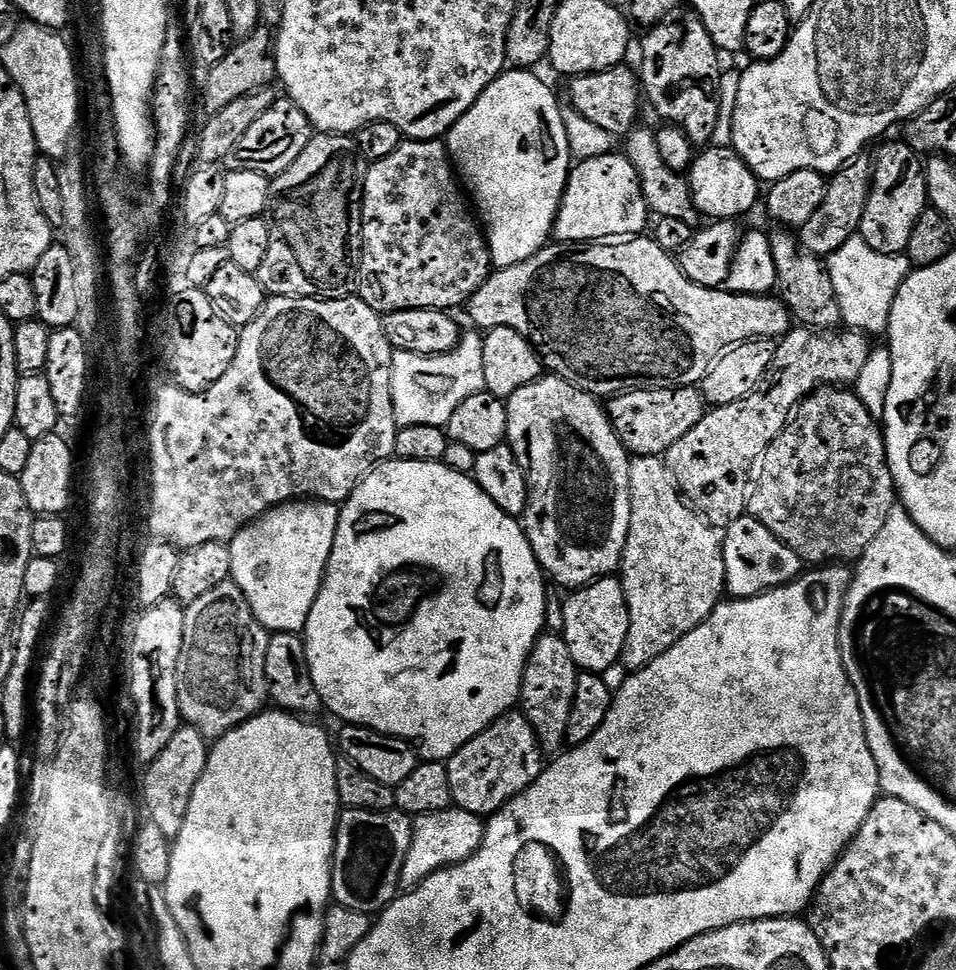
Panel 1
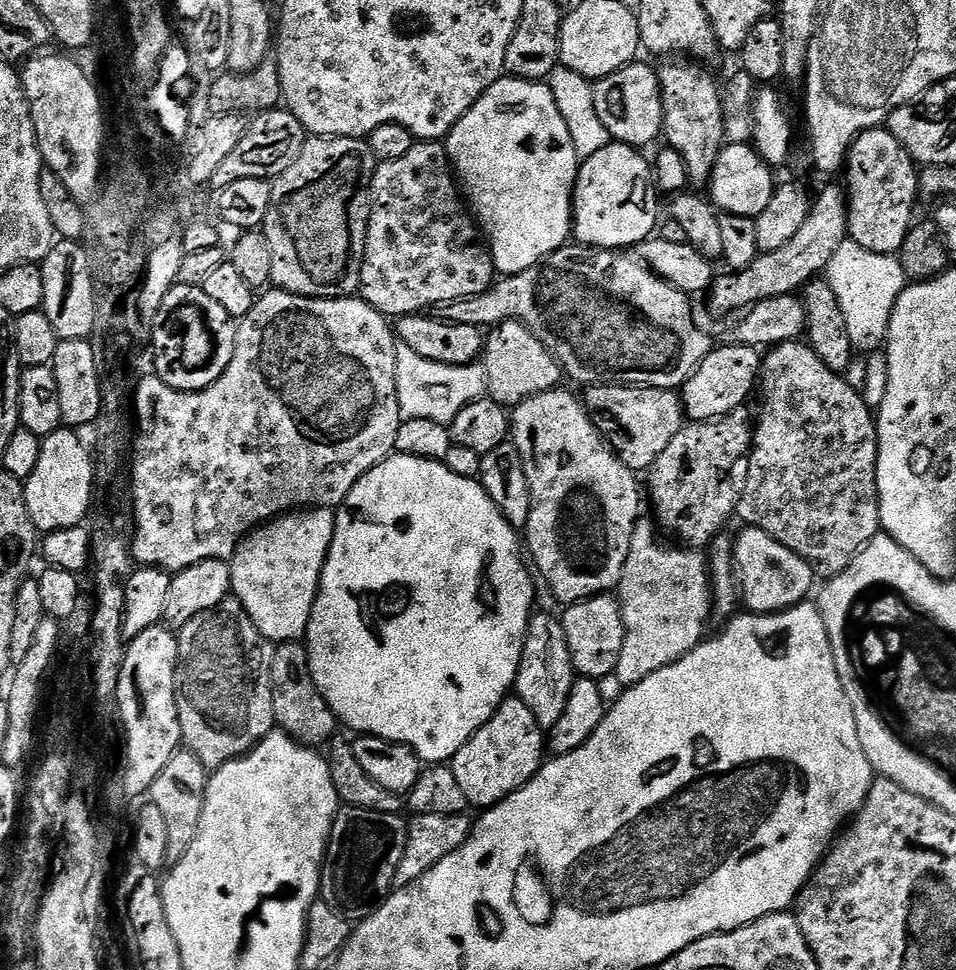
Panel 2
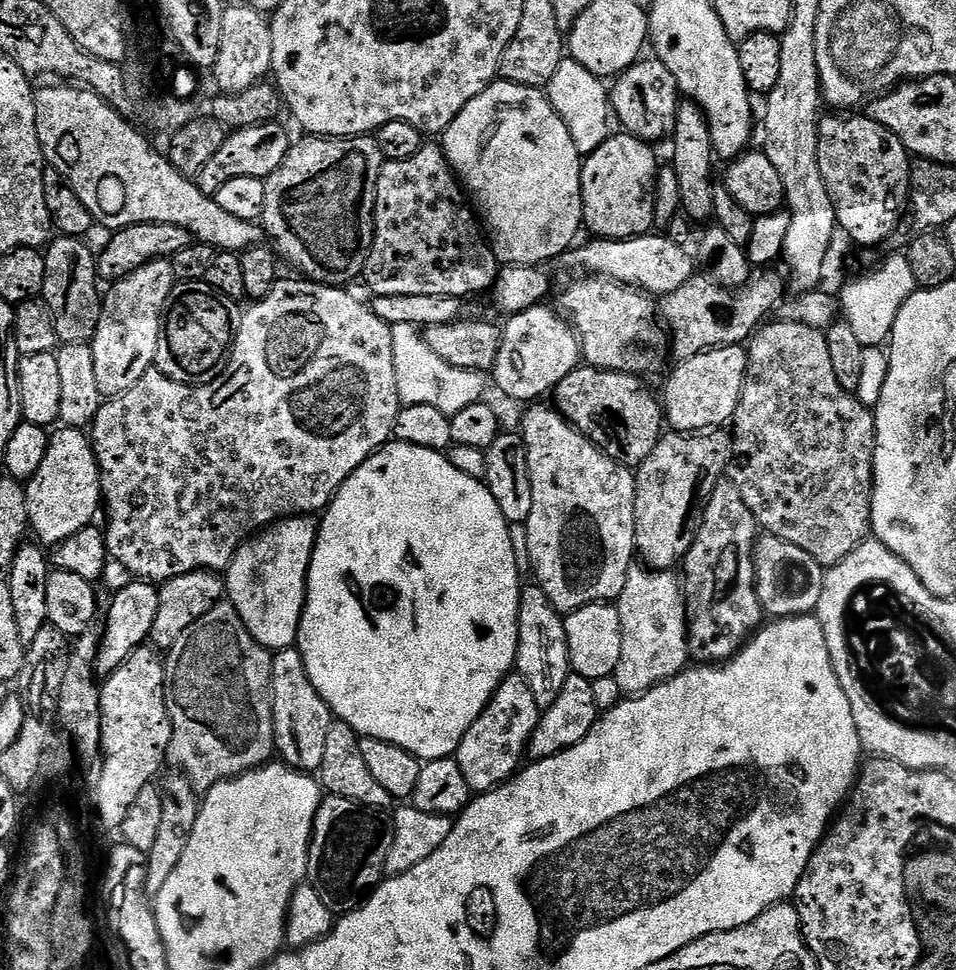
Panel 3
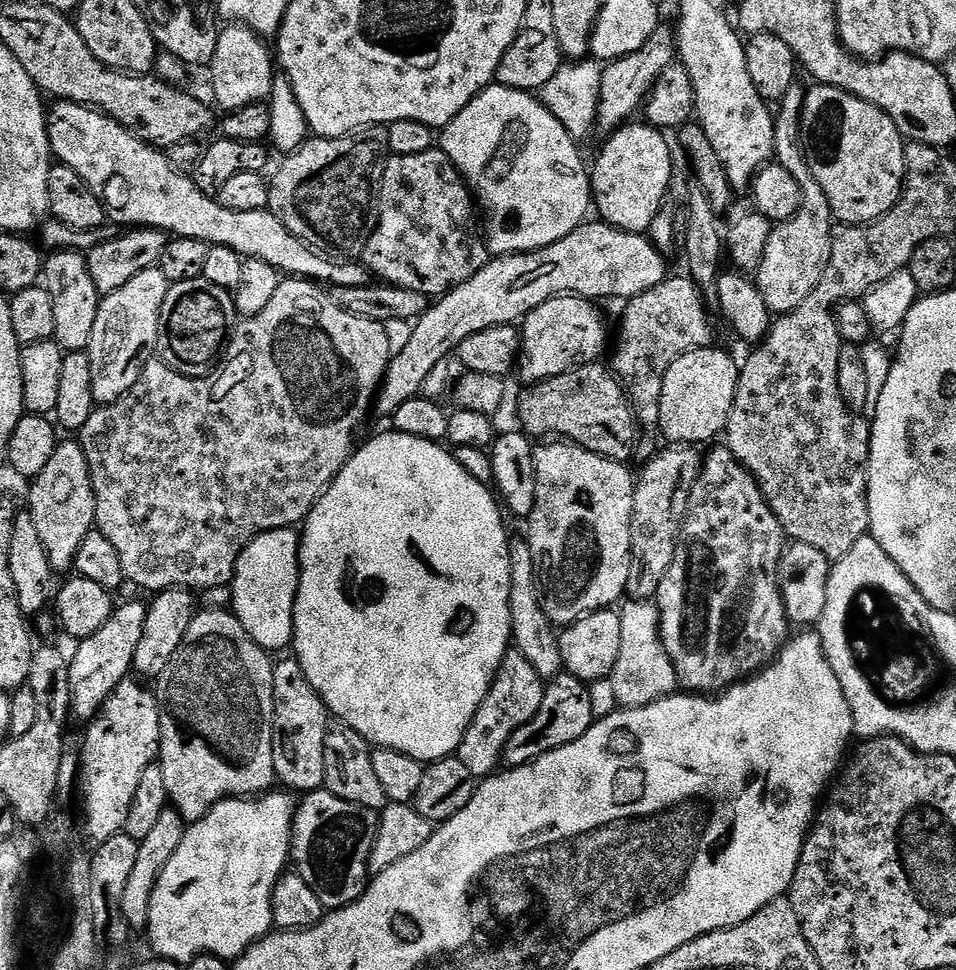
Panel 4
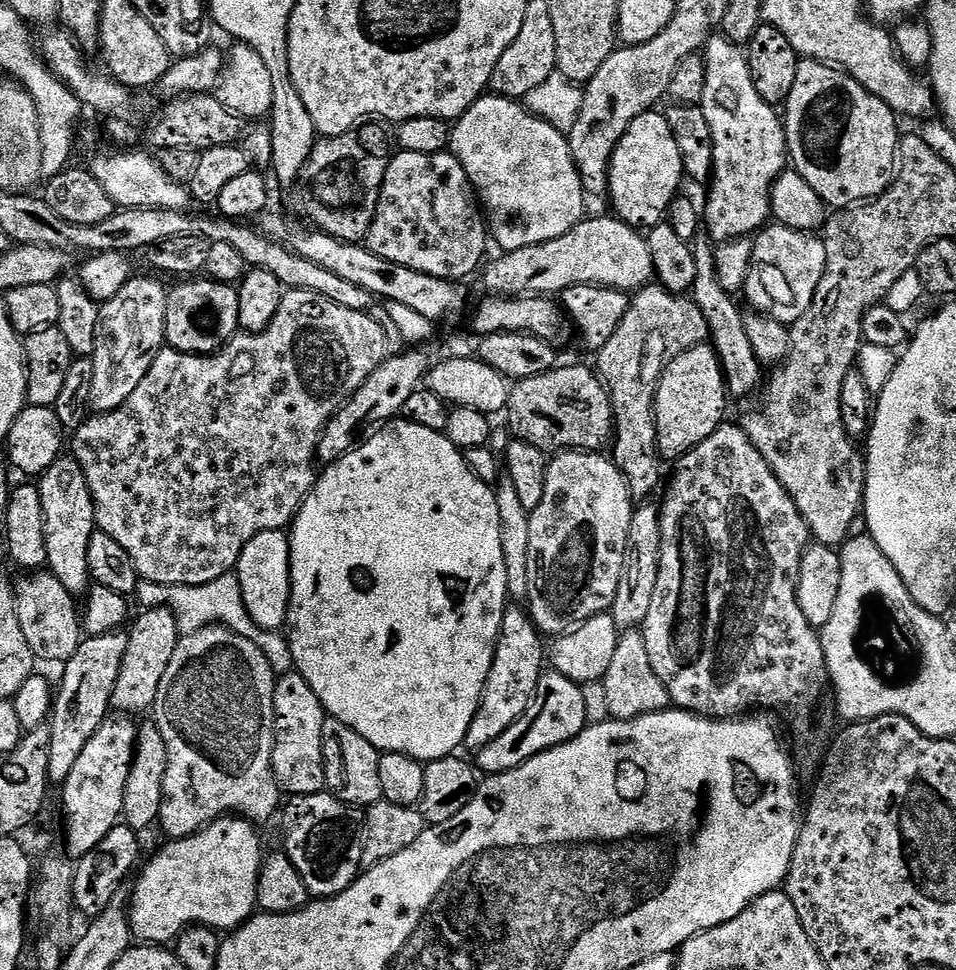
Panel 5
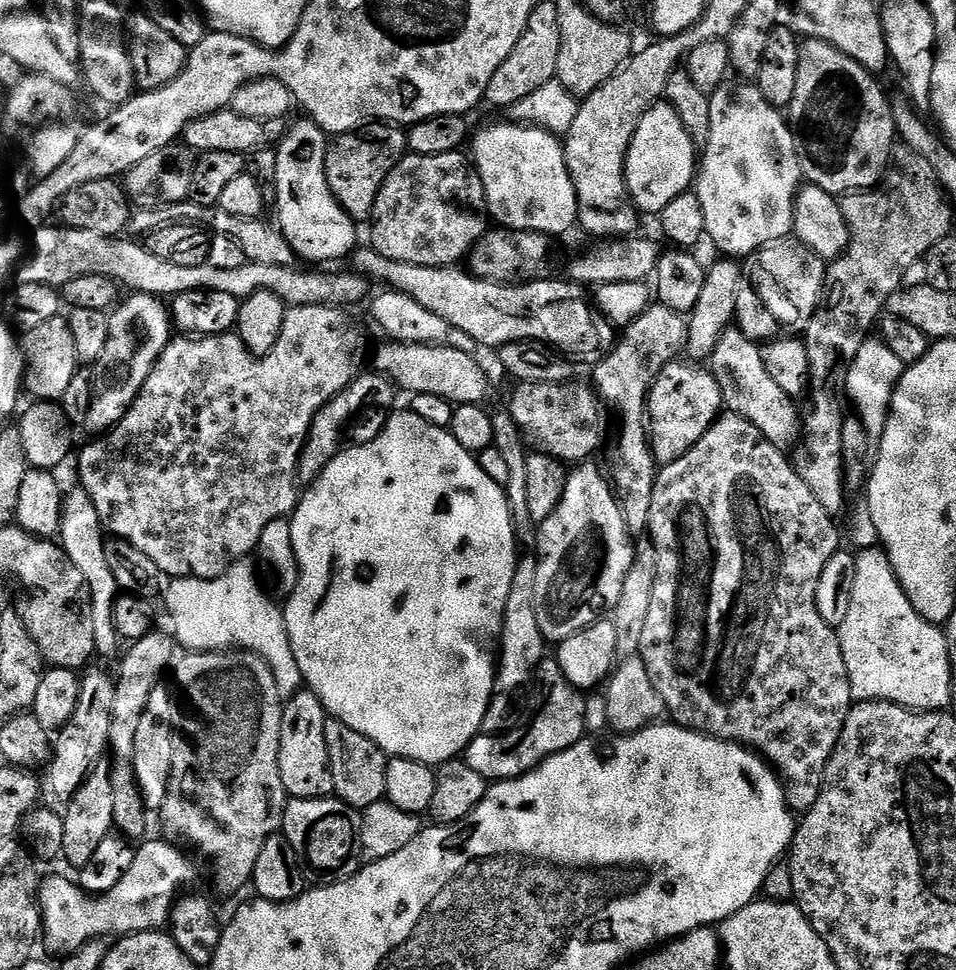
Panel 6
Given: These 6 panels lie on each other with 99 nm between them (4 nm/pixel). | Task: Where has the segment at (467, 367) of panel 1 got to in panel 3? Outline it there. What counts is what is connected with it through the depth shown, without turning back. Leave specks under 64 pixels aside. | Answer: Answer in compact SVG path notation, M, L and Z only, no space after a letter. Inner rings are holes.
M396 323L392 325L391 341L394 347L395 380L402 389L414 386L420 381L420 392L424 396L416 396L418 406L434 406L442 410L442 414L452 417L458 410L466 410L466 406L473 404L472 396L480 388L481 373L467 372L461 368L450 366L438 354L425 344L421 329L412 323Z

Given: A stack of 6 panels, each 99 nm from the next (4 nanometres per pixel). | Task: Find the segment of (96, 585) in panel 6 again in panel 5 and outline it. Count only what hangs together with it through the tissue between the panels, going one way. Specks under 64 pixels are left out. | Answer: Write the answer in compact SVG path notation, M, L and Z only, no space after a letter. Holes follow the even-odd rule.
M61 458L39 477L38 487L45 520L47 571L56 576L58 582L62 582L68 592L87 593L93 579L90 566L86 562L86 550L90 550L90 538L93 532L97 531L97 526L96 511L90 486L86 482L86 474L82 474L82 466L78 466L76 459Z

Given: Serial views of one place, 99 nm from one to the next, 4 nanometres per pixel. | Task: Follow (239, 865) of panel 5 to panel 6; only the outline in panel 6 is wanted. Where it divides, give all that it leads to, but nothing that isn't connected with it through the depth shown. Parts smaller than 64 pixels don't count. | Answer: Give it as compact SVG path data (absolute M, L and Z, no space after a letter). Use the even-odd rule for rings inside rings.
M159 839L139 845L130 868L118 879L118 884L100 895L84 892L78 883L68 881L64 876L48 876L45 880L43 877L38 884L42 944L44 940L50 951L67 954L91 940L163 929L177 897L187 889L184 888L187 884L195 882L196 868L177 845Z

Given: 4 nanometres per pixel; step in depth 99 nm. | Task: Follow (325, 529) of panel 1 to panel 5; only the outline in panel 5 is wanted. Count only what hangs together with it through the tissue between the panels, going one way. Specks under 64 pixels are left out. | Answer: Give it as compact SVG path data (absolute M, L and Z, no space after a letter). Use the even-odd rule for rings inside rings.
M284 530L263 532L250 538L234 569L242 586L242 602L250 618L259 628L265 628L268 632L283 629L288 622L288 607L292 597L289 539L289 533Z

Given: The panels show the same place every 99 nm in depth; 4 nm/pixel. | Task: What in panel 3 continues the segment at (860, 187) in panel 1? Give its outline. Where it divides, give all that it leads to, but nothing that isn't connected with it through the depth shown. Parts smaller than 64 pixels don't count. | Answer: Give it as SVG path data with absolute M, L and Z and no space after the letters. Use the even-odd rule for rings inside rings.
M776 266L761 267L746 287L735 290L722 287L707 274L694 274L686 286L678 286L678 290L662 297L658 304L658 316L670 333L671 355L681 361L715 348L747 345L755 336L756 329L786 300L784 291L789 291L790 280L778 269Z

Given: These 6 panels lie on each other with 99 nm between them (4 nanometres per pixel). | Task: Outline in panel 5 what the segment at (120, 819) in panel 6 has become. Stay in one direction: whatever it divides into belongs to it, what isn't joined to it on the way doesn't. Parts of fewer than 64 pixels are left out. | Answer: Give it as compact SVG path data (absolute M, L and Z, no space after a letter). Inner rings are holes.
M145 608L139 614L141 616L137 620L135 617L127 629L126 655L122 658L122 670L118 670L118 682L114 682L112 708L120 714L151 713L155 709L158 685L181 637L178 622L169 608Z

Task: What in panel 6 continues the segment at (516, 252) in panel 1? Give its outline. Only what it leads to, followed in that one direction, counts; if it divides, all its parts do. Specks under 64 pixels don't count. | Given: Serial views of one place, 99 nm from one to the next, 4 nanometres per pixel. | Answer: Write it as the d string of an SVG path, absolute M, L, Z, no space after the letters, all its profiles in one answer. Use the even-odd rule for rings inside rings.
M507 122L508 124L488 124L485 128L475 129L474 135L470 140L470 160L474 165L476 172L482 178L482 186L484 187L484 203L486 205L486 211L493 221L499 227L510 228L514 232L542 232L549 238L555 238L560 236L563 232L568 232L577 223L576 218L576 191L574 190L574 184L568 173L568 167L566 166L566 158L564 157L563 143L552 133L544 131L543 128L533 128L527 124L521 124L519 122Z

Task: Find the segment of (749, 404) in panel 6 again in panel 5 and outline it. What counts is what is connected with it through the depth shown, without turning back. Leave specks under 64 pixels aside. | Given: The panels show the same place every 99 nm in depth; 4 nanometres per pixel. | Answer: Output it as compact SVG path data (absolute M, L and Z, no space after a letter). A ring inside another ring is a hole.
M707 239L695 241L692 249L694 262L698 266L698 278L694 278L694 286L690 293L691 299L696 301L698 310L708 323L708 340L718 354L720 365L724 371L724 380L728 383L728 391L733 397L748 396L760 384L762 365L750 346L750 338L746 335L744 312L735 304L733 293L724 289L718 278L716 269L716 248Z

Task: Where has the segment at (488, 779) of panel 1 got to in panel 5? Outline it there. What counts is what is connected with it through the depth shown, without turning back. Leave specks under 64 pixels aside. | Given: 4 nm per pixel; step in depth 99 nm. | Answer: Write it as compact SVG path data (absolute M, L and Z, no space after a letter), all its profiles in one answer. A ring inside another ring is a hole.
M520 606L505 608L494 662L486 678L484 697L480 699L474 722L470 722L470 730L463 743L465 749L469 748L469 753L475 754L480 749L490 746L494 738L506 734L506 730L510 730L510 726L514 726L514 722L518 722L518 718L526 714L530 702L536 697L540 675L545 670L546 640L531 615Z

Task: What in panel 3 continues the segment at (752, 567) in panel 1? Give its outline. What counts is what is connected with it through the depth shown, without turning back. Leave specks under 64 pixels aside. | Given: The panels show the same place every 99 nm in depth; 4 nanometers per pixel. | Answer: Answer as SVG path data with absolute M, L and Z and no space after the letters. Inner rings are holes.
M761 535L756 542L756 593L765 613L772 618L806 616L815 613L822 598L826 569L806 550L790 546L777 536Z

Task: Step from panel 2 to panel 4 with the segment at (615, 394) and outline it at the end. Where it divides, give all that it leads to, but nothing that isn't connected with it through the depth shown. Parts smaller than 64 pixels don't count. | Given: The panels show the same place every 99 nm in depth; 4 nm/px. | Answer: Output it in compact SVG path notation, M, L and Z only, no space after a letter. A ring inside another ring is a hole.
M583 364L566 374L525 387L520 396L519 427L532 438L559 438L608 460L631 461L636 455L638 439L636 411L619 380L602 365Z

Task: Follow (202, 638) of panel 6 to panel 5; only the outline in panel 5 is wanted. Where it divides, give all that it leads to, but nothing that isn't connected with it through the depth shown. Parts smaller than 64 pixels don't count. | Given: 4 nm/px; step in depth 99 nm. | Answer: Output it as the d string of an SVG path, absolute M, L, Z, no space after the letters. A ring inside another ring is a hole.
M229 574L209 584L199 584L198 586L144 582L137 587L134 596L135 599L140 599L139 607L141 609L169 608L178 622L181 636L189 636L209 626L223 626L258 645L277 674L293 671L294 665L287 639L279 631L268 632L265 628L259 628L252 621L242 602L242 586L235 574Z

